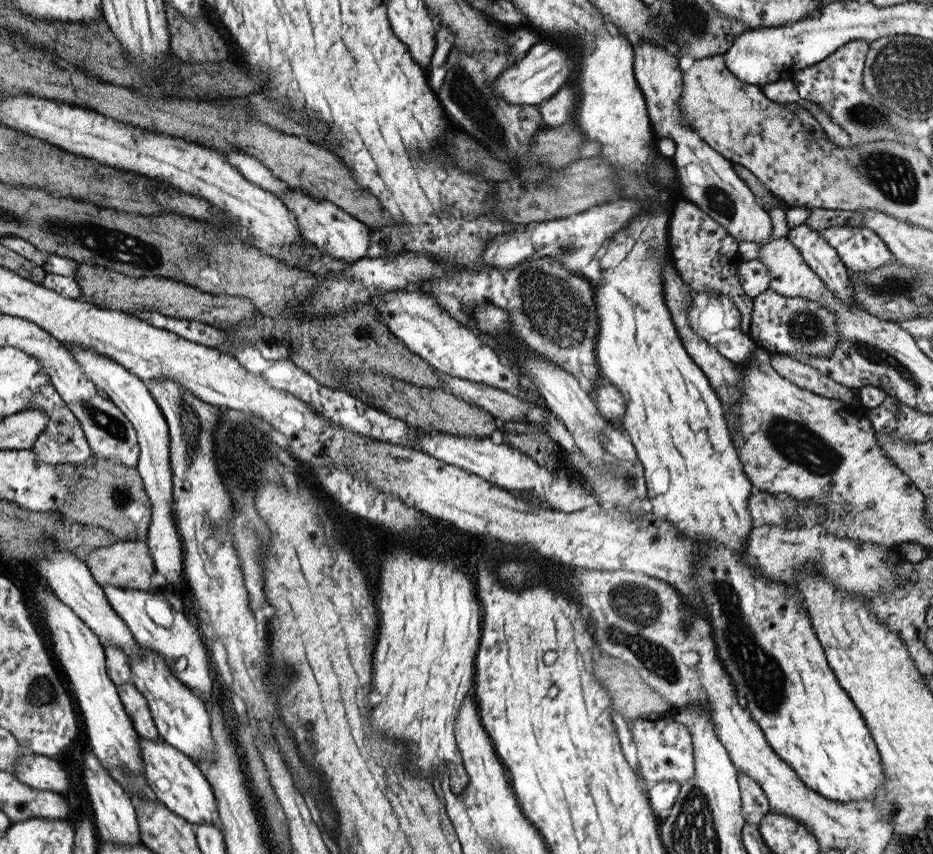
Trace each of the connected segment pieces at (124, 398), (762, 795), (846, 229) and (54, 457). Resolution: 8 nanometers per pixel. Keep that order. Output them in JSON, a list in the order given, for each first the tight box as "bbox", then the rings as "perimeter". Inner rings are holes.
[{"bbox":[65,345,188,590],"perimeter":[[[72,345],[65,346],[72,354],[74,360],[78,362],[78,366],[82,369],[83,374],[86,374],[90,380],[99,386],[108,394],[110,399],[125,415],[126,418],[132,423],[132,426],[136,430],[138,436],[138,445],[140,446],[140,454],[137,462],[137,469],[139,475],[142,477],[145,491],[148,493],[151,500],[151,522],[149,524],[149,530],[146,536],[146,543],[149,546],[149,552],[153,558],[155,568],[160,574],[163,574],[166,578],[168,588],[173,590],[180,586],[180,588],[188,587],[186,582],[186,576],[183,571],[183,550],[182,541],[175,526],[174,510],[173,510],[173,492],[172,492],[172,473],[170,470],[171,462],[169,462],[169,449],[170,449],[170,435],[168,435],[168,425],[165,419],[165,415],[159,411],[158,404],[146,385],[141,379],[138,379],[132,373],[126,371],[122,365],[114,362],[110,359],[110,356],[104,356],[98,354],[93,350],[83,350],[80,347],[72,347]]]},{"bbox":[738,772,771,825],"perimeter":[[[738,772],[738,781],[744,820],[746,823],[759,825],[762,818],[771,811],[766,791],[762,791],[758,782],[743,772]]]},{"bbox":[819,226,895,274],"perimeter":[[[833,226],[819,231],[819,234],[836,249],[838,256],[849,270],[849,274],[850,272],[870,272],[875,268],[890,264],[895,259],[893,252],[890,252],[881,237],[864,226],[855,226],[854,228],[851,226]]]},{"bbox":[23,385,92,464],"perimeter":[[[44,385],[35,392],[35,395],[26,403],[23,410],[41,410],[49,416],[46,430],[40,432],[34,446],[30,450],[34,451],[35,460],[37,462],[45,462],[46,464],[60,463],[83,463],[92,456],[90,445],[84,437],[84,431],[79,425],[77,418],[65,406],[55,388],[51,385]]]}]

